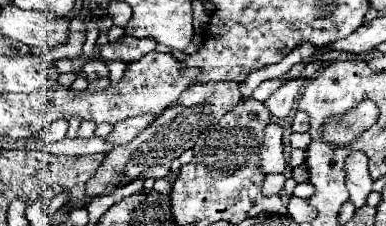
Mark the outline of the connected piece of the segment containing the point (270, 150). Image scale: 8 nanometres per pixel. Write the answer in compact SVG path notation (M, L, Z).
M269 124L265 128L265 140L261 146L261 170L265 174L277 174L285 170L285 156L283 156L283 128L279 124Z

